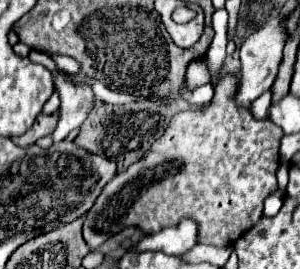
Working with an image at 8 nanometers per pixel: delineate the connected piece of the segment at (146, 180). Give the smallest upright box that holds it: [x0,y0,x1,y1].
[84,73,284,249]

